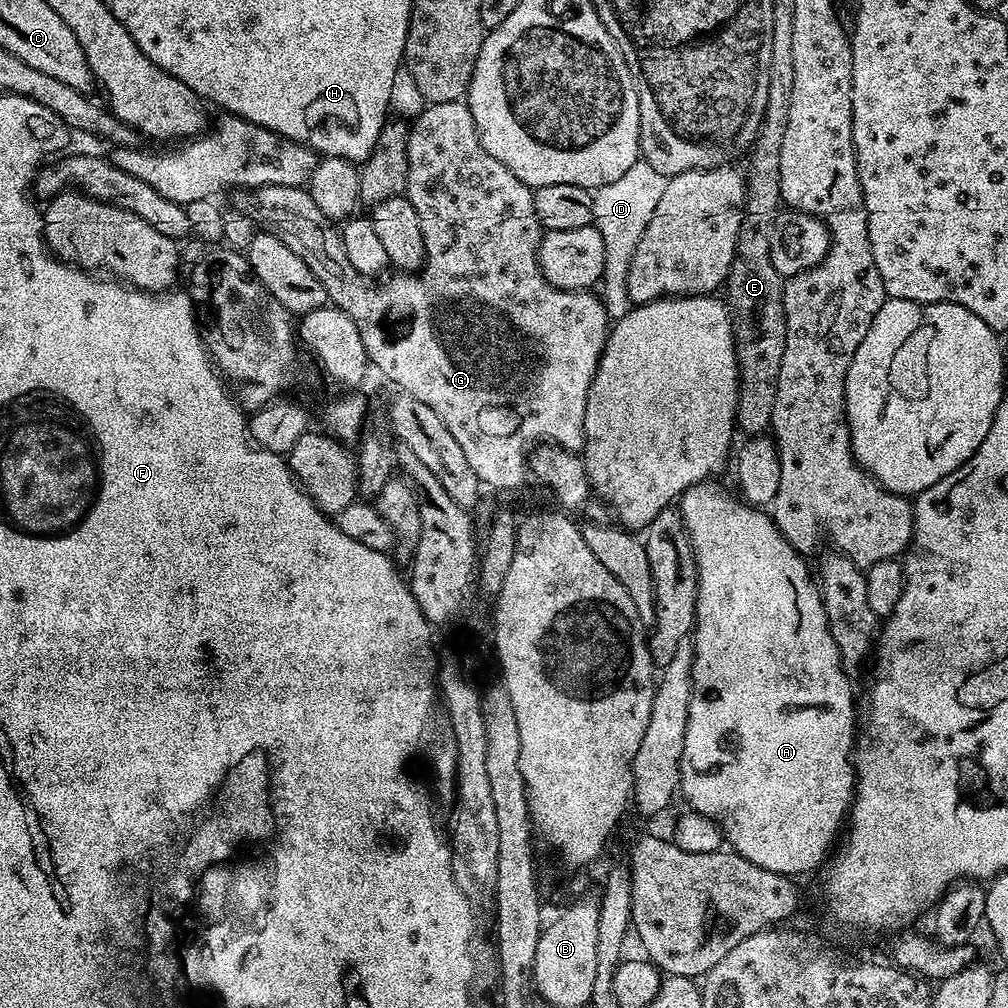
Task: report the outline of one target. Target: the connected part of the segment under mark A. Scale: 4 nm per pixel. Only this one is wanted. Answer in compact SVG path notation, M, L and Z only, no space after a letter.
M716 482L690 486L680 495L678 501L680 518L684 521L684 531L688 534L692 551L696 553L698 570L696 622L690 636L696 657L692 667L690 718L686 718L686 746L684 761L680 767L679 795L688 799L687 807L693 813L705 816L719 825L723 839L730 845L731 851L754 862L754 866L762 866L762 870L797 878L796 876L804 876L807 872L814 871L816 867L819 869L829 859L845 827L846 817L856 794L856 766L853 756L858 735L858 704L856 708L855 702L852 701L849 673L840 660L838 646L834 646L834 638L826 622L826 610L822 606L820 589L813 573L812 576L808 573L808 564L804 561L807 559L796 552L790 542L786 542L786 538L777 530L776 523L767 511L745 504L739 495L731 496L726 489L712 483Z

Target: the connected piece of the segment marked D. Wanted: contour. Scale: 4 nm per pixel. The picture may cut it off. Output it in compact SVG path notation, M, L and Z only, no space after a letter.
M641 158L634 166L630 166L630 170L626 170L626 174L622 174L622 178L592 192L592 224L598 234L602 234L604 247L604 269L600 275L598 295L604 301L609 321L626 318L628 309L633 307L628 296L630 262L634 258L638 238L642 238L642 230L646 230L646 222L650 222L662 194L666 194L668 181L669 177L654 170L654 166Z

